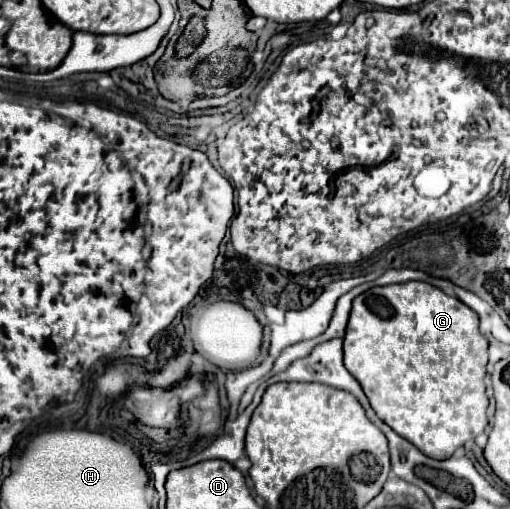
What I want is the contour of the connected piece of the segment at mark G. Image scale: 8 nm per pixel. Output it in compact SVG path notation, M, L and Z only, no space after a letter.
M407 281L373 287L355 297L343 341L343 361L347 371L361 381L377 417L429 457L451 457L457 447L475 439L489 423L485 393L487 339L479 331L479 317L465 303L429 283Z

